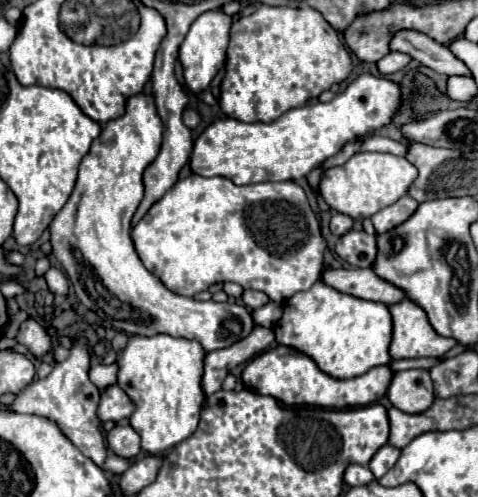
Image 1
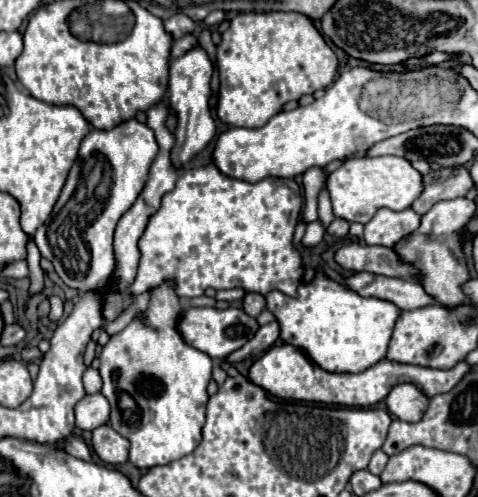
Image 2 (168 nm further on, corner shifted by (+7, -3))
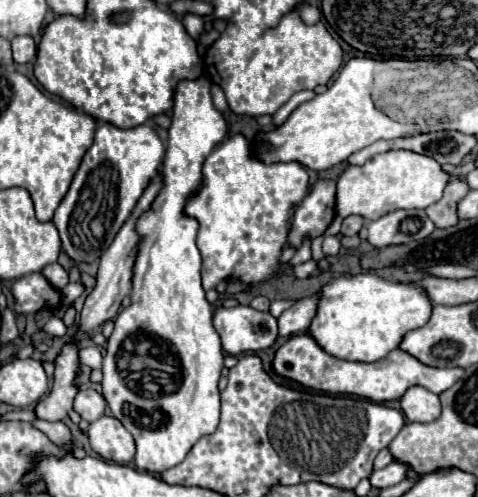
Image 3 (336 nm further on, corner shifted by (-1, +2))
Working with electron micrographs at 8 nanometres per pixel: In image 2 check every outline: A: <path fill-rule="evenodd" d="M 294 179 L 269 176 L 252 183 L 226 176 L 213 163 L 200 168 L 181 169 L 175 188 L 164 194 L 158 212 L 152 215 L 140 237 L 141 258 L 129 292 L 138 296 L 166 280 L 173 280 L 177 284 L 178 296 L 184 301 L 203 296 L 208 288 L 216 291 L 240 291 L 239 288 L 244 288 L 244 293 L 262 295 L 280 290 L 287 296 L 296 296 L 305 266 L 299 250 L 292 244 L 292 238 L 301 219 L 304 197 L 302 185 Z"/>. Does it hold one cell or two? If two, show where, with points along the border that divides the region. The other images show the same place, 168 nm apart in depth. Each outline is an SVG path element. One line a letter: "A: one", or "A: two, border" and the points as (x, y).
A: one

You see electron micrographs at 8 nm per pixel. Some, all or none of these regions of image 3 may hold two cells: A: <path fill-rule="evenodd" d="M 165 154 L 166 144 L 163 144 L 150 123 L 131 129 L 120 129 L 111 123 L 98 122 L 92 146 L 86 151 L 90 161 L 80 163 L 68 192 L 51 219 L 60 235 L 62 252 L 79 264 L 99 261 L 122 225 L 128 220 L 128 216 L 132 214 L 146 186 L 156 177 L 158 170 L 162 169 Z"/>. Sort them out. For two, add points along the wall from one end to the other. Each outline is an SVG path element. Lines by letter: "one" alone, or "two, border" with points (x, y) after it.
A: one

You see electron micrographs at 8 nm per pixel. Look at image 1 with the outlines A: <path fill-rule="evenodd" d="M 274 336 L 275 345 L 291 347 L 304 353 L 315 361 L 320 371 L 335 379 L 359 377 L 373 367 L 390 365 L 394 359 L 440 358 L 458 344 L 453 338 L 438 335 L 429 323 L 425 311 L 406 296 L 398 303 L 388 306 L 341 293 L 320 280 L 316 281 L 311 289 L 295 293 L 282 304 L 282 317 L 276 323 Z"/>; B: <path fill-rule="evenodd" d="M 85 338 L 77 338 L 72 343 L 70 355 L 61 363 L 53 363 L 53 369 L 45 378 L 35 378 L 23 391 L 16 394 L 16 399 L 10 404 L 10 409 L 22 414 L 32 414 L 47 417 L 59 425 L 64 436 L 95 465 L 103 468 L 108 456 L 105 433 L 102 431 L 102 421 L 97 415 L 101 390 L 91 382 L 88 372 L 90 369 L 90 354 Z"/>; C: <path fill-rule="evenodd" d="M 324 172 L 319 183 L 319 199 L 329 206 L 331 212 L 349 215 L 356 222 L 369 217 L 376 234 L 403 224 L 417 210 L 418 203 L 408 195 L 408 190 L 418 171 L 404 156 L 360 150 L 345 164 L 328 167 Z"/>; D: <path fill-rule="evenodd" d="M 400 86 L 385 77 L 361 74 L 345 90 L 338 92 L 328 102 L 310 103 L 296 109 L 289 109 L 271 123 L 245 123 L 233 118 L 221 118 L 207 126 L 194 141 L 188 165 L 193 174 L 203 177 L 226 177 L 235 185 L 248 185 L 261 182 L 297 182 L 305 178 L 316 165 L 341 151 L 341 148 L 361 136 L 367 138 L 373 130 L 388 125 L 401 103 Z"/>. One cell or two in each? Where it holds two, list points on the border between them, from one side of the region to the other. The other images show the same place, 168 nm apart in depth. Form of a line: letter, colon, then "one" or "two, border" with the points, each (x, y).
A: two, border (389, 306), (391, 337), (387, 350), (392, 359)
B: one
C: two, border (407, 194), (403, 194), (390, 204), (380, 208), (370, 218)
D: one

